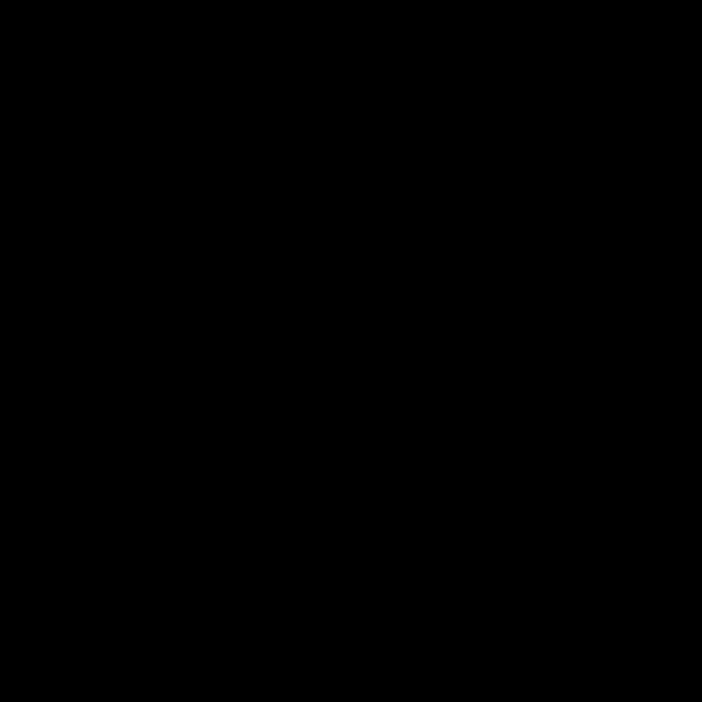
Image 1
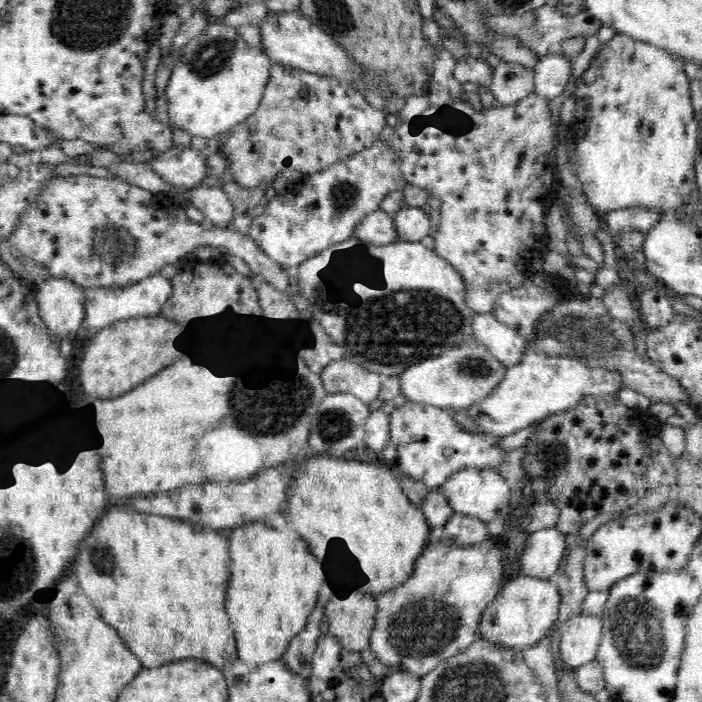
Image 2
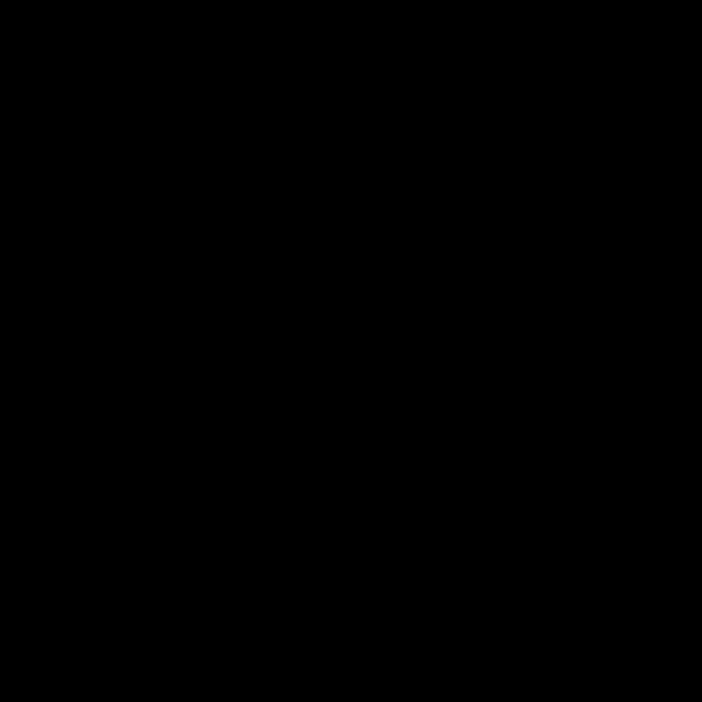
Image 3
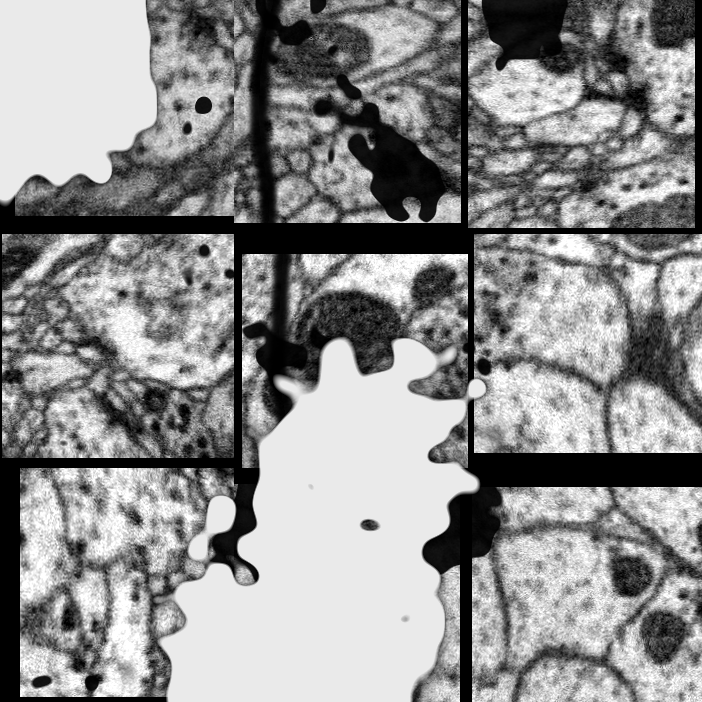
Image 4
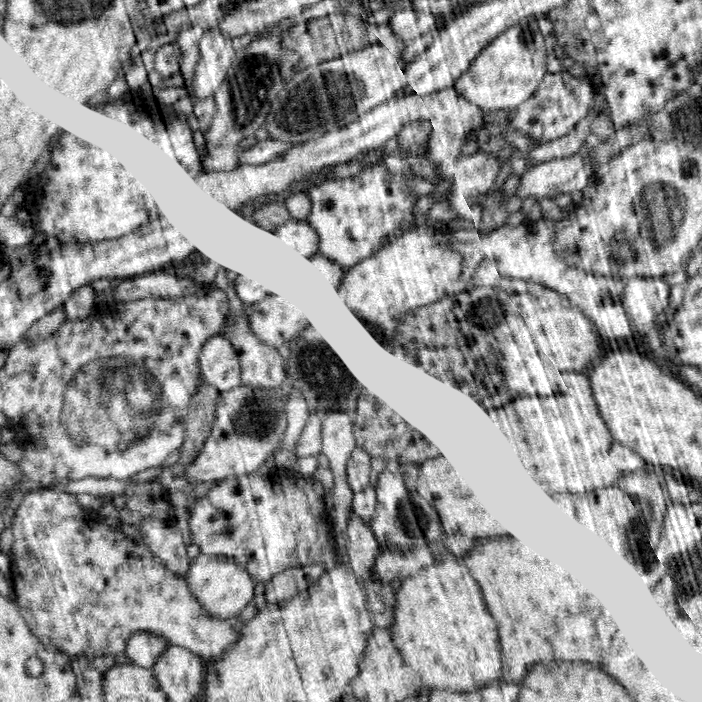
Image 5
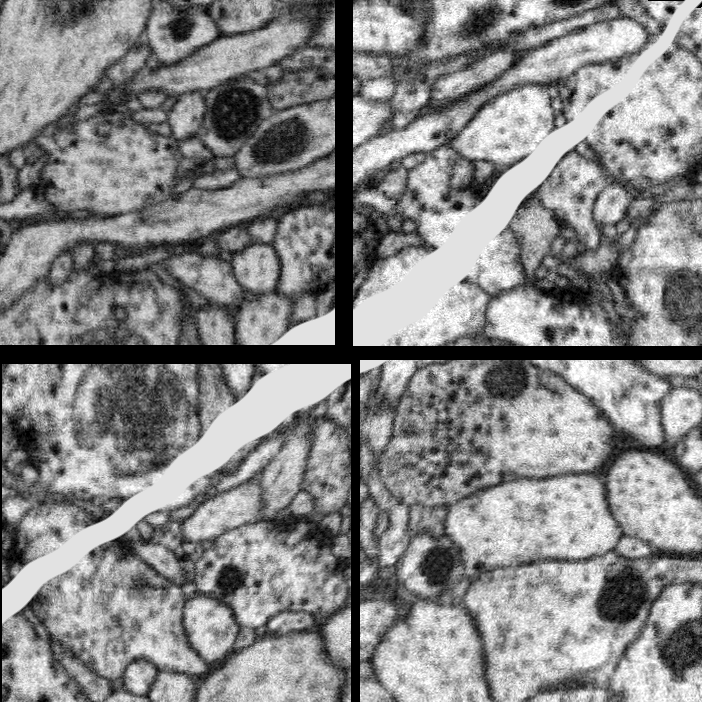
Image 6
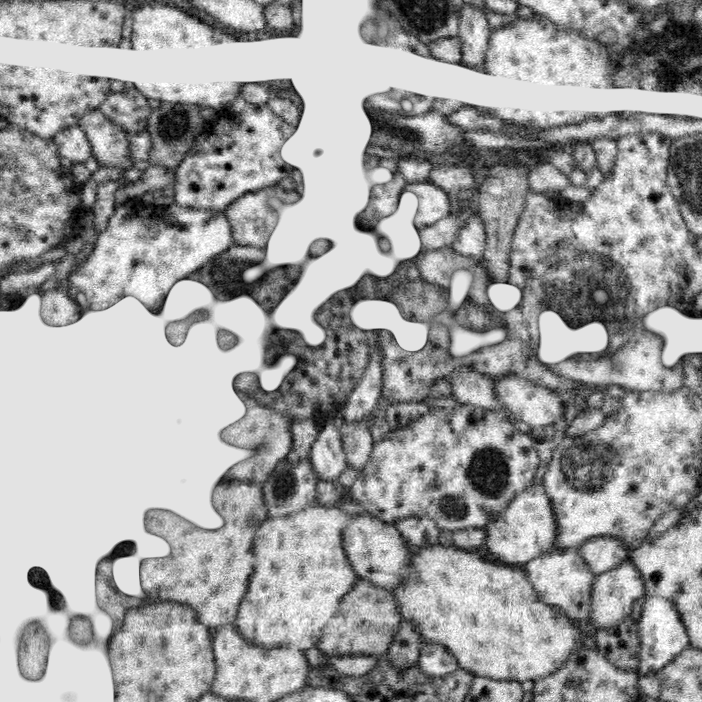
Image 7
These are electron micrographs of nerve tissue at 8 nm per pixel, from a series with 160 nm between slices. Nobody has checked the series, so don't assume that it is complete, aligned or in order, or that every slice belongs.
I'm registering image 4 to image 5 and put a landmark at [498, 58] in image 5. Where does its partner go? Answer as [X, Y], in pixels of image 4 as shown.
[520, 74]

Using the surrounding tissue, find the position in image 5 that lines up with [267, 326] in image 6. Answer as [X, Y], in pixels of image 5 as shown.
[265, 334]

